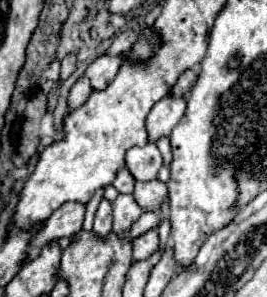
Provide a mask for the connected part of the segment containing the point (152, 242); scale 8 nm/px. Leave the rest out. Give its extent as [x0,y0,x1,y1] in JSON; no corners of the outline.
[133,229,159,261]

